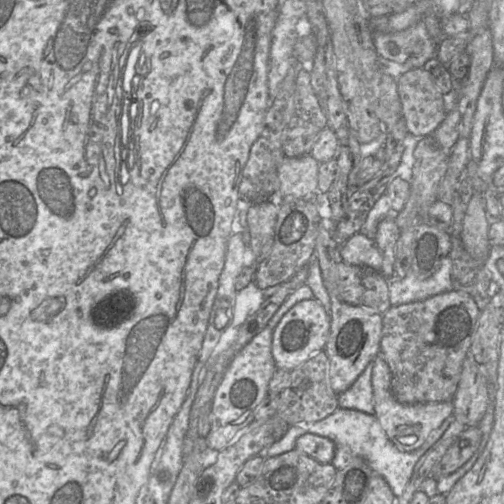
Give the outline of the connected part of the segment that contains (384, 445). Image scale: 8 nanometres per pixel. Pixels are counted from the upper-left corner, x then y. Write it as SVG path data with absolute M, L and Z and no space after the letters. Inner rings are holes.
M339 407L335 412L320 421L299 422L290 426L282 439L258 456L262 456L265 460L266 458L292 451L295 449L296 440L301 435L306 433L316 434L334 442L335 455L331 464L337 470L345 468L354 458L361 457L374 472L386 480L393 494L399 497L403 494L405 487L411 479L415 464L441 438L454 419L455 417L453 415L448 417L439 428L429 434L424 444L417 450L403 452L391 442L375 415L370 415L355 409Z

